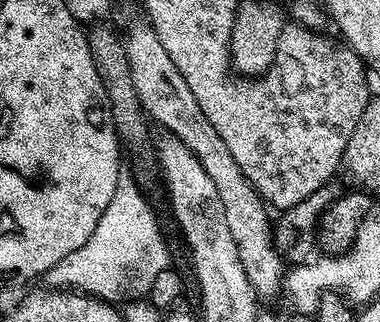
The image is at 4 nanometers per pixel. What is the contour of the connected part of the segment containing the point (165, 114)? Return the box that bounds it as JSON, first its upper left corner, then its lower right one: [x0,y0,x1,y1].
[123,21,285,301]

